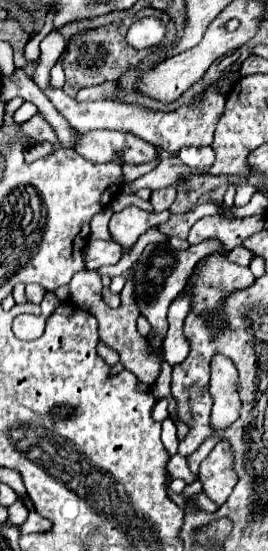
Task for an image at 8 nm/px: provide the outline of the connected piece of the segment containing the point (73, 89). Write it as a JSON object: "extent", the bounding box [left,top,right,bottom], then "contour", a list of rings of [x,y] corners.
{"extent":[63,18,147,96],"contour":[[[127,18],[121,24],[111,24],[111,26],[105,26],[99,30],[91,30],[91,32],[85,32],[85,34],[75,36],[71,40],[71,44],[67,46],[65,58],[63,58],[65,94],[77,96],[77,92],[81,88],[89,88],[89,86],[117,80],[123,72],[131,70],[133,66],[137,66],[147,56],[145,50],[135,50],[125,40],[125,34],[127,34],[132,23],[133,20]]]}

